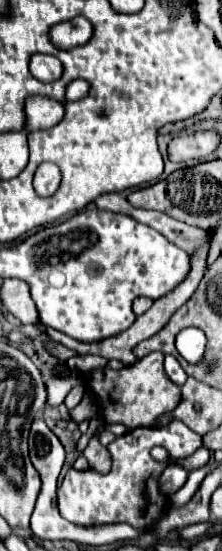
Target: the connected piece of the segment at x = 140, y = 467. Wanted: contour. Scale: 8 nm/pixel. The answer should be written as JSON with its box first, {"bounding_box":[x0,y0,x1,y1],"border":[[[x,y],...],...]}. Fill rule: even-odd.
{"bounding_box":[57,420,201,534],"border":[[[171,420],[167,426],[155,428],[135,428],[119,438],[115,438],[107,450],[111,454],[111,470],[107,474],[85,470],[79,472],[71,468],[61,486],[57,488],[59,512],[65,520],[79,526],[101,526],[101,524],[117,524],[125,522],[137,528],[141,534],[153,532],[155,524],[167,512],[169,498],[159,490],[159,476],[167,468],[167,462],[157,462],[151,458],[151,448],[163,446],[169,452],[169,458],[187,458],[197,448],[201,448],[201,436],[189,430],[181,420]],[[149,494],[161,494],[159,504],[151,502]]]}

